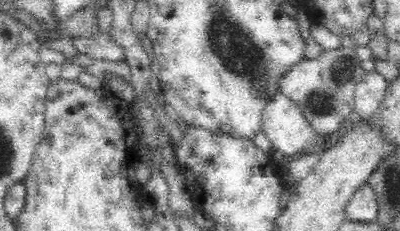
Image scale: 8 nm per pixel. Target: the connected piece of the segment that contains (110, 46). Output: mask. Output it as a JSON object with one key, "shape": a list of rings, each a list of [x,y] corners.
{"shape":[[[100,30],[97,35],[90,38],[83,35],[75,36],[73,40],[76,50],[89,55],[91,60],[125,62],[125,48],[111,38],[109,30]]]}

